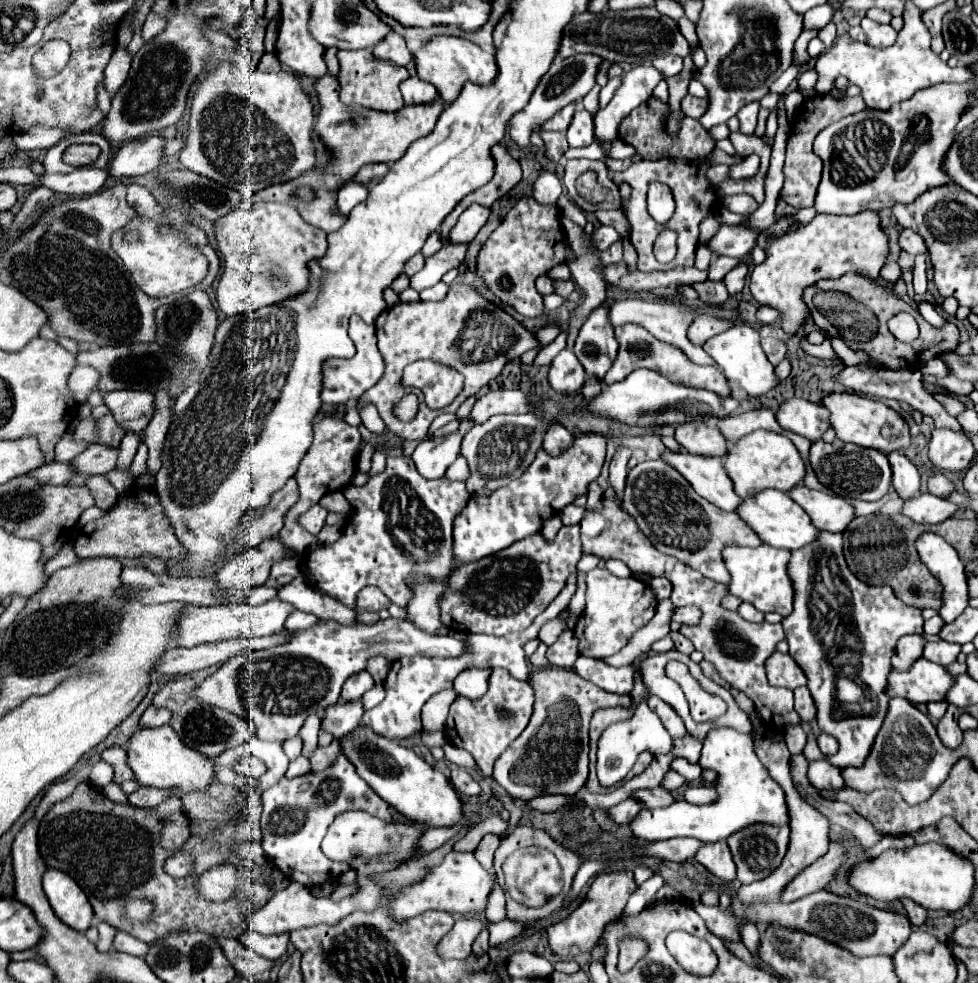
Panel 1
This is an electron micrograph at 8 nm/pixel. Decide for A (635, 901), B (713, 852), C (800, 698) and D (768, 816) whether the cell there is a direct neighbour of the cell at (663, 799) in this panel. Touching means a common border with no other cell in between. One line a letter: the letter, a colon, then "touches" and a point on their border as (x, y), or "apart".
A: apart
B: apart
C: apart
D: touches (660, 807)

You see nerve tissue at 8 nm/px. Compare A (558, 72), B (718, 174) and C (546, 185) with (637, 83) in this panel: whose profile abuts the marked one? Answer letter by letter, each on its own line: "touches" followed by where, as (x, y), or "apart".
A: apart
B: apart
C: apart

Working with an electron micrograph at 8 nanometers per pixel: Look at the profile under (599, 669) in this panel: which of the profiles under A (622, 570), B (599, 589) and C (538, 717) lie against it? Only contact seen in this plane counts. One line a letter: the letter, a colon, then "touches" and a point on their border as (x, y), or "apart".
A: apart
B: touches (590, 657)
C: touches (599, 686)

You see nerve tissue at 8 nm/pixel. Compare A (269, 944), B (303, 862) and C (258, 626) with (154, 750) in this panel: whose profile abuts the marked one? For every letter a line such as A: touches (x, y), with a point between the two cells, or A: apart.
A: apart
B: apart
C: apart

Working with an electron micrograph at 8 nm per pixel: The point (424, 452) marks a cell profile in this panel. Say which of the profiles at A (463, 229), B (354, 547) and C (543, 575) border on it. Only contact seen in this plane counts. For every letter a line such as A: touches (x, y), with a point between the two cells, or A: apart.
A: apart
B: touches (421, 474)
C: apart

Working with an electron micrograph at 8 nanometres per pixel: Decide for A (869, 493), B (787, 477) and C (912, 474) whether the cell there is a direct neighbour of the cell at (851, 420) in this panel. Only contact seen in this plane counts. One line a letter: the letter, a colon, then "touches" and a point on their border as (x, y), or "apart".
A: touches (862, 446)
B: apart
C: touches (894, 451)

